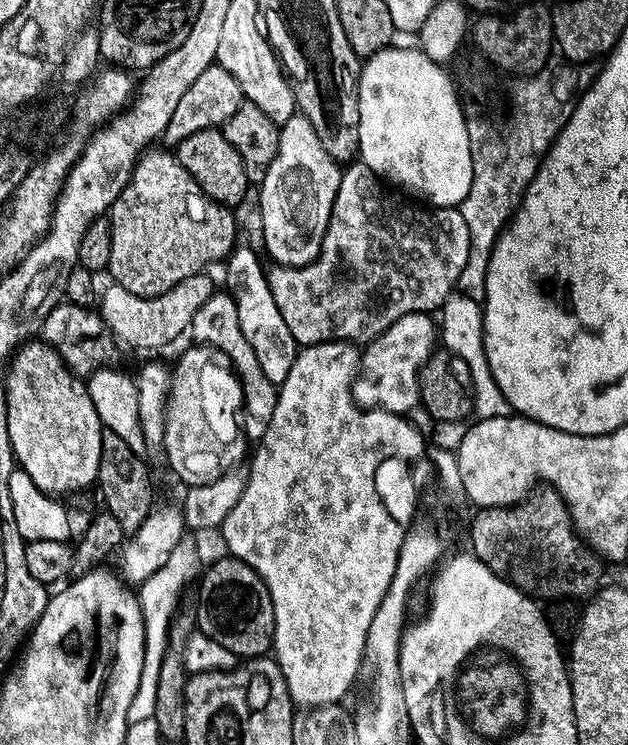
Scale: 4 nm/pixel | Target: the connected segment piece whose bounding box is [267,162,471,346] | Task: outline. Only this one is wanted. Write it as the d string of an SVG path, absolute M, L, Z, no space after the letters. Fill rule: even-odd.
M352 162L340 173L340 185L336 201L332 207L330 218L336 218L344 222L344 228L356 238L362 236L366 244L334 244L334 236L342 236L342 230L338 226L328 228L324 235L324 241L320 247L320 253L312 264L301 268L281 268L272 266L267 269L270 294L274 294L274 302L278 302L278 310L282 310L282 318L286 318L286 326L290 326L290 334L294 334L297 345L329 344L332 340L341 342L367 342L373 340L378 334L382 334L395 320L402 318L411 312L435 313L441 309L444 300L454 292L457 287L462 268L467 264L470 254L470 230L466 230L466 218L462 218L459 207L440 208L440 230L432 226L434 236L428 236L428 232L422 232L422 240L410 242L410 244L374 244L374 238L370 228L352 224L356 206L360 206L360 198L372 198L376 191L382 187L381 177L371 172L362 162Z

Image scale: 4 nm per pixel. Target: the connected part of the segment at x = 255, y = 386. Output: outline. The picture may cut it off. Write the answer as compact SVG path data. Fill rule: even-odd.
M224 290L213 291L212 297L194 314L190 336L200 346L217 348L222 354L226 354L228 364L233 372L240 377L240 383L244 386L244 403L242 405L242 431L249 441L259 442L266 434L266 426L270 426L270 418L274 418L274 406L276 405L277 385L262 374L262 366L258 363L258 357L246 342L246 334L242 334L242 326L238 326L238 306L234 298Z

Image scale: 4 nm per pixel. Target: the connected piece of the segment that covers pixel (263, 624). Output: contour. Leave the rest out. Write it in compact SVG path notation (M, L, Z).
M231 554L225 557L214 561L209 568L207 565L199 577L200 593L194 597L197 629L238 658L268 656L274 638L274 606L268 588L246 562Z

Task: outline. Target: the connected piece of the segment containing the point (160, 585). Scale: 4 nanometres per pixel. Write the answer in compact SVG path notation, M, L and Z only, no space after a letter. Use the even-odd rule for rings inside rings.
M183 540L170 552L166 564L163 564L150 578L142 582L137 589L137 600L143 616L144 650L142 676L139 678L138 690L135 691L134 699L127 710L129 724L153 716L155 695L158 692L159 667L162 666L162 658L165 657L165 651L168 648L169 626L179 611L182 602L180 596L186 584L190 581L193 583L197 579L201 568L202 563L200 564L197 552L188 545L187 541Z

